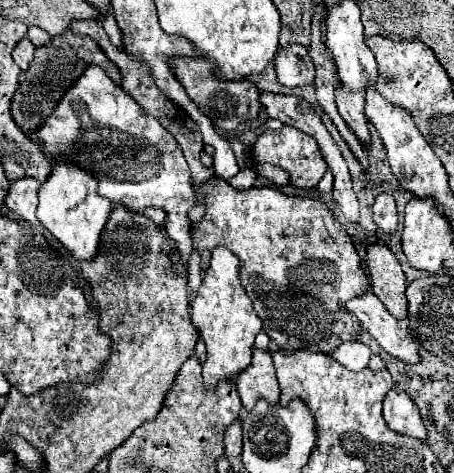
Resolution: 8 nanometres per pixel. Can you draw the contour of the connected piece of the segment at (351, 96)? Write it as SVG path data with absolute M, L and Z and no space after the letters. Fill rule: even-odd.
M338 87L338 113L348 123L348 127L356 133L356 137L370 147L370 131L368 131L368 119L364 115L364 93L348 93L344 87Z

